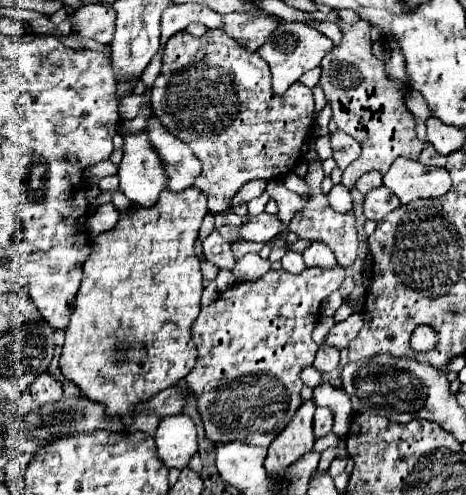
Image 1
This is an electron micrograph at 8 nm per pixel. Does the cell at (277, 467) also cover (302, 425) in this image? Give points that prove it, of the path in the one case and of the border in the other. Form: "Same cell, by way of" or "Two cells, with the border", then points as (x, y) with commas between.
Same cell, by way of (292, 447)

